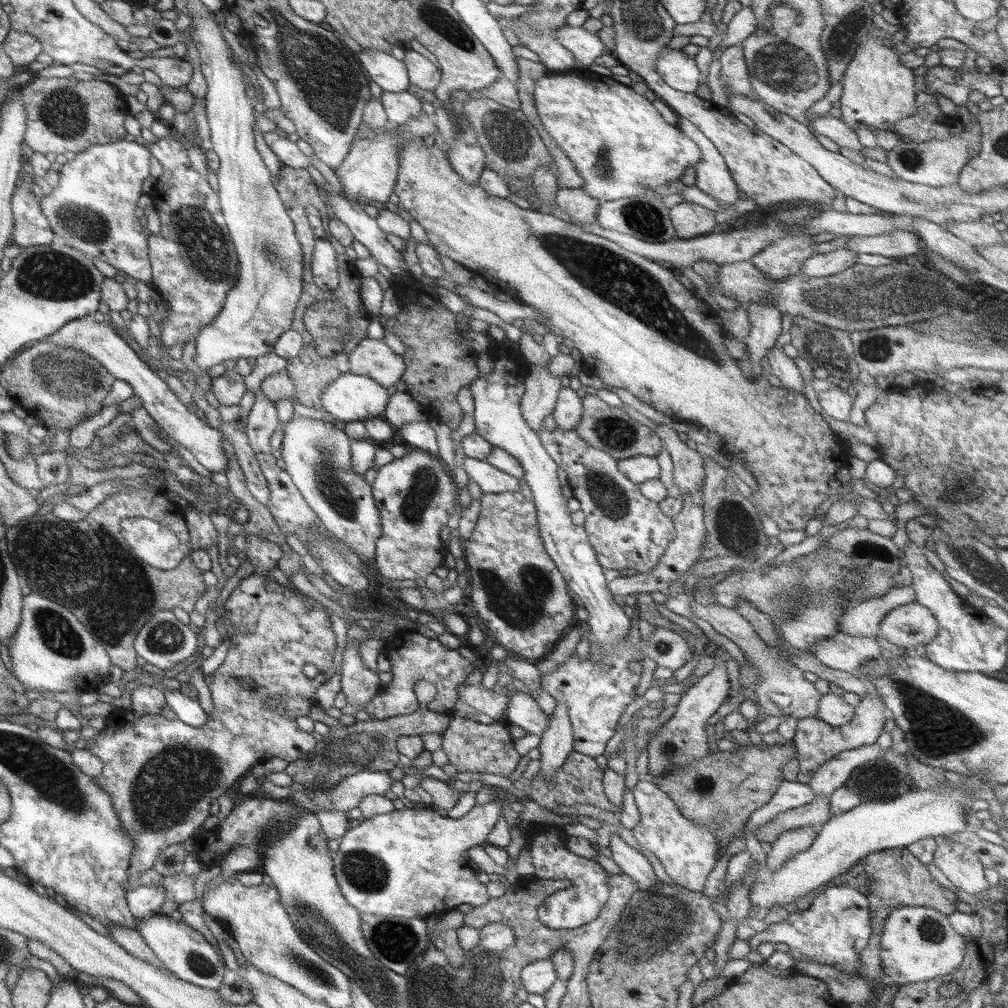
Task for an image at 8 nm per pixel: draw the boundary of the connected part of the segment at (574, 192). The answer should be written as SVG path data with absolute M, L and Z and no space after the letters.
M561 188L555 194L555 204L575 226L597 222L599 202L591 198L583 188Z

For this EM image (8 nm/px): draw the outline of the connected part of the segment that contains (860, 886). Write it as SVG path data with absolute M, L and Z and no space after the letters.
M897 848L897 850L885 850L885 852L877 852L877 854L869 854L861 860L857 860L859 864L853 866L853 870L849 870L847 874L841 874L833 880L827 882L827 886L849 886L849 888L857 888L861 894L865 894L867 902L869 902L869 914L871 914L871 938L867 942L867 946L861 950L859 956L859 978L865 980L869 986L879 984L877 974L881 972L881 958L879 958L879 942L881 942L881 930L883 930L883 920L887 918L887 914L899 906L921 906L921 908L931 908L931 910L939 910L941 914L949 916L955 912L955 894L947 888L943 888L941 884L937 884L929 872L927 866L919 860L915 860L905 848Z

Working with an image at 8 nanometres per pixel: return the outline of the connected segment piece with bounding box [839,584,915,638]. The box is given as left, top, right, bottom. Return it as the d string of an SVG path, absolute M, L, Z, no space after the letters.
M893 586L885 596L863 600L853 608L847 608L843 620L839 622L839 632L853 638L877 638L879 624L887 612L915 602L915 592L911 586Z

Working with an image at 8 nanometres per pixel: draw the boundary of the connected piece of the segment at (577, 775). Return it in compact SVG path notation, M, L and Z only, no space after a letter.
M571 752L571 754L565 758L565 762L561 764L561 768L555 772L555 776L553 776L553 786L551 786L551 788L549 788L549 786L543 782L543 778L539 778L539 776L535 776L535 778L531 780L531 784L529 784L529 788L531 788L531 790L529 790L529 800L537 802L537 804L543 806L545 810L551 810L551 808L555 808L555 806L591 804L591 806L595 806L595 808L601 808L601 810L607 810L607 812L613 812L613 814L615 814L615 810L621 810L621 806L615 808L615 806L603 796L603 786L601 786L603 772L605 772L605 770L601 770L601 768L595 764L593 758L583 756L583 754L577 754L577 752Z

